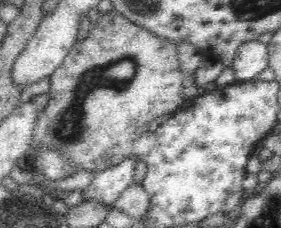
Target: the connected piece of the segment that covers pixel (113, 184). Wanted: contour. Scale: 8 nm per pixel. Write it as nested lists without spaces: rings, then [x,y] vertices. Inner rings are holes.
[[[128,156],[122,162],[94,174],[91,183],[83,191],[86,200],[102,204],[115,204],[116,198],[133,183],[136,162],[140,158]]]

